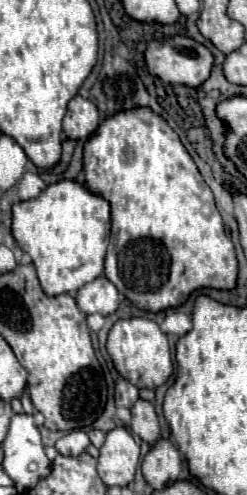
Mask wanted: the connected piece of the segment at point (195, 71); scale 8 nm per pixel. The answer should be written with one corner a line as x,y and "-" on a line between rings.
170,36
162,40
152,40
146,48
144,58
146,58
148,72
152,76
160,78
166,84
184,84
190,88
198,88
210,76
210,68
212,68
210,50
186,36

